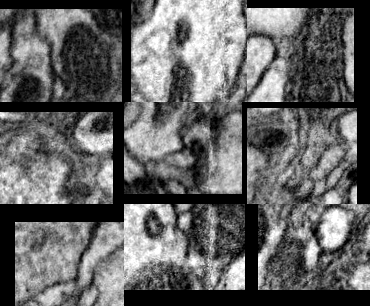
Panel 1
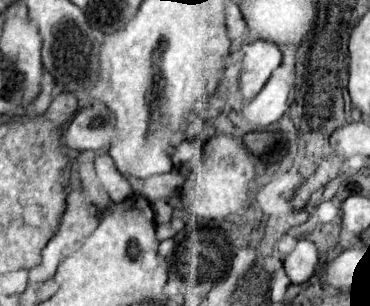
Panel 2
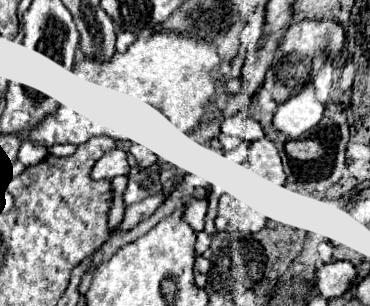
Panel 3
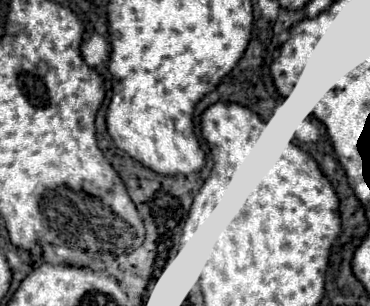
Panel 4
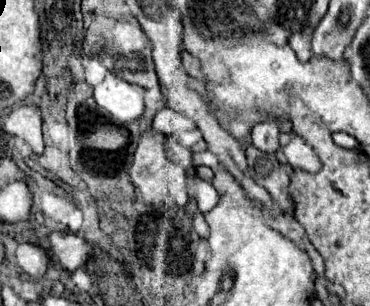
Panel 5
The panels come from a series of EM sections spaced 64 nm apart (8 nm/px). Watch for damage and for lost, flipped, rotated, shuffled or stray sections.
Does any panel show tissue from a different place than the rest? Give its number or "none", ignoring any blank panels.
4

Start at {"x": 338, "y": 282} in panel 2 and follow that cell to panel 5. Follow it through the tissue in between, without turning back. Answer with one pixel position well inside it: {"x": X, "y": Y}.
{"x": 34, "y": 262}

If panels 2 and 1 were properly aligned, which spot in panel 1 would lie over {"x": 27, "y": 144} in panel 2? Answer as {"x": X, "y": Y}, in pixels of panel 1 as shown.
{"x": 31, "y": 150}

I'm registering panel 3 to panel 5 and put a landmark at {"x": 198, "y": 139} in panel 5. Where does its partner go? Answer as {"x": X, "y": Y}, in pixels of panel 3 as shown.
{"x": 218, "y": 139}

